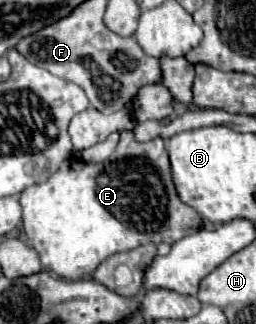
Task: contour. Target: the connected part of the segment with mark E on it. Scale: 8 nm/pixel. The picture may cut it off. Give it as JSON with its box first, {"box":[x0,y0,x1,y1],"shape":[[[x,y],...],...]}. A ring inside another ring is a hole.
{"box":[21,130,201,280],"shape":[[[131,130],[121,132],[121,140],[113,156],[101,164],[87,164],[81,158],[63,160],[59,170],[49,180],[33,184],[21,192],[21,206],[23,230],[29,246],[37,250],[41,264],[49,272],[67,280],[89,276],[111,254],[127,252],[147,242],[175,244],[201,228],[201,216],[191,206],[183,204],[175,192],[163,140],[155,138],[151,142],[137,142]]]}

